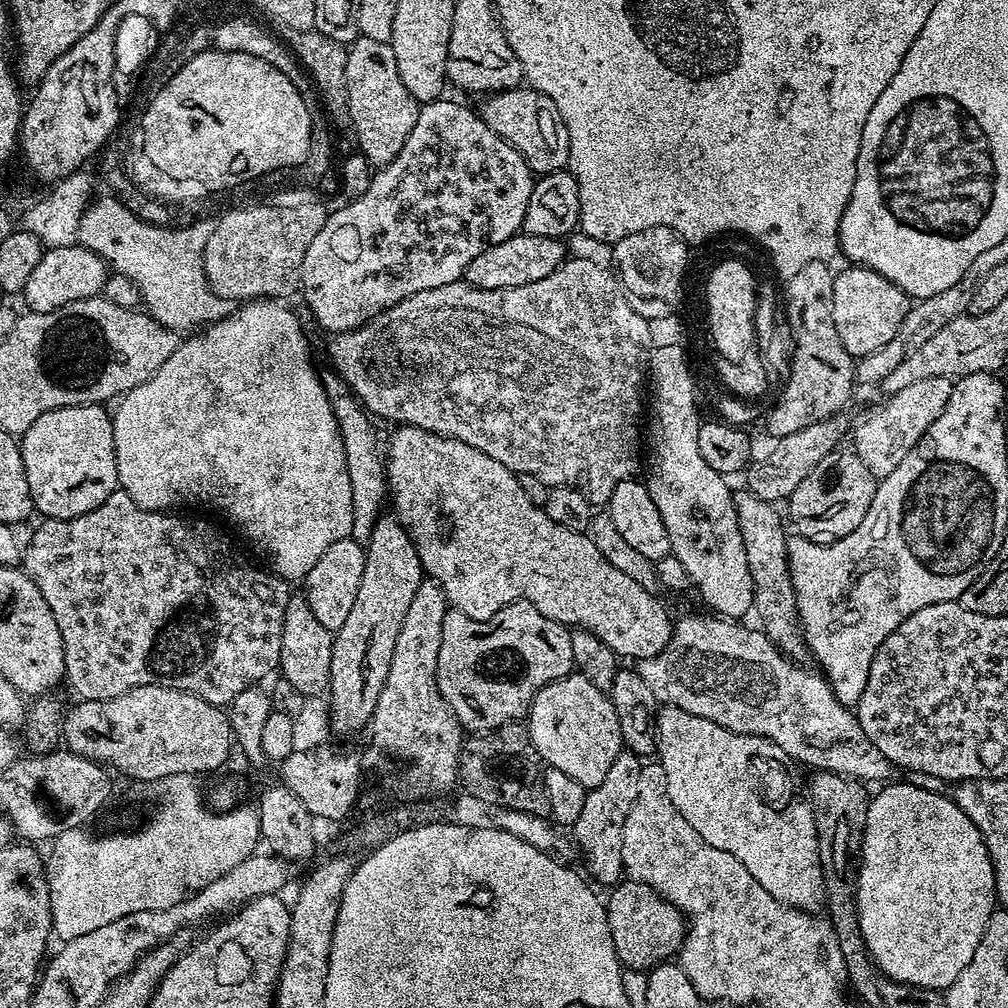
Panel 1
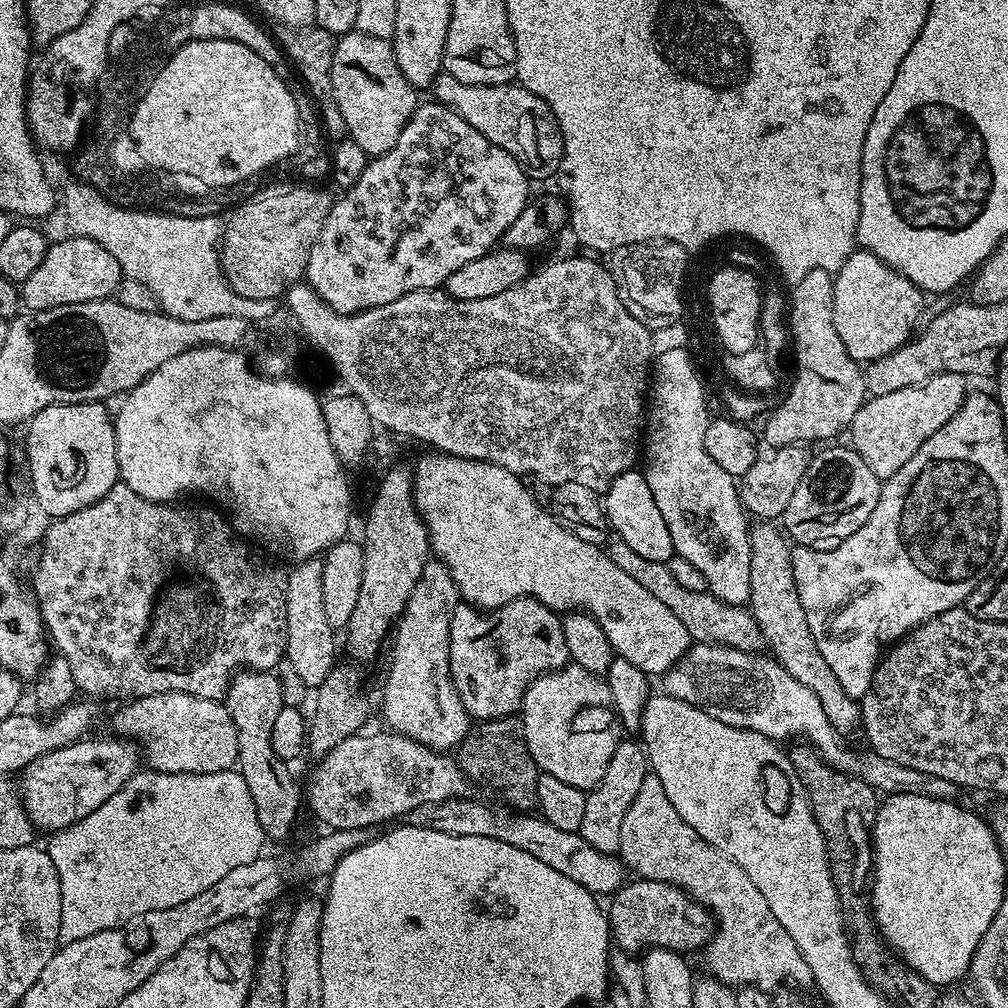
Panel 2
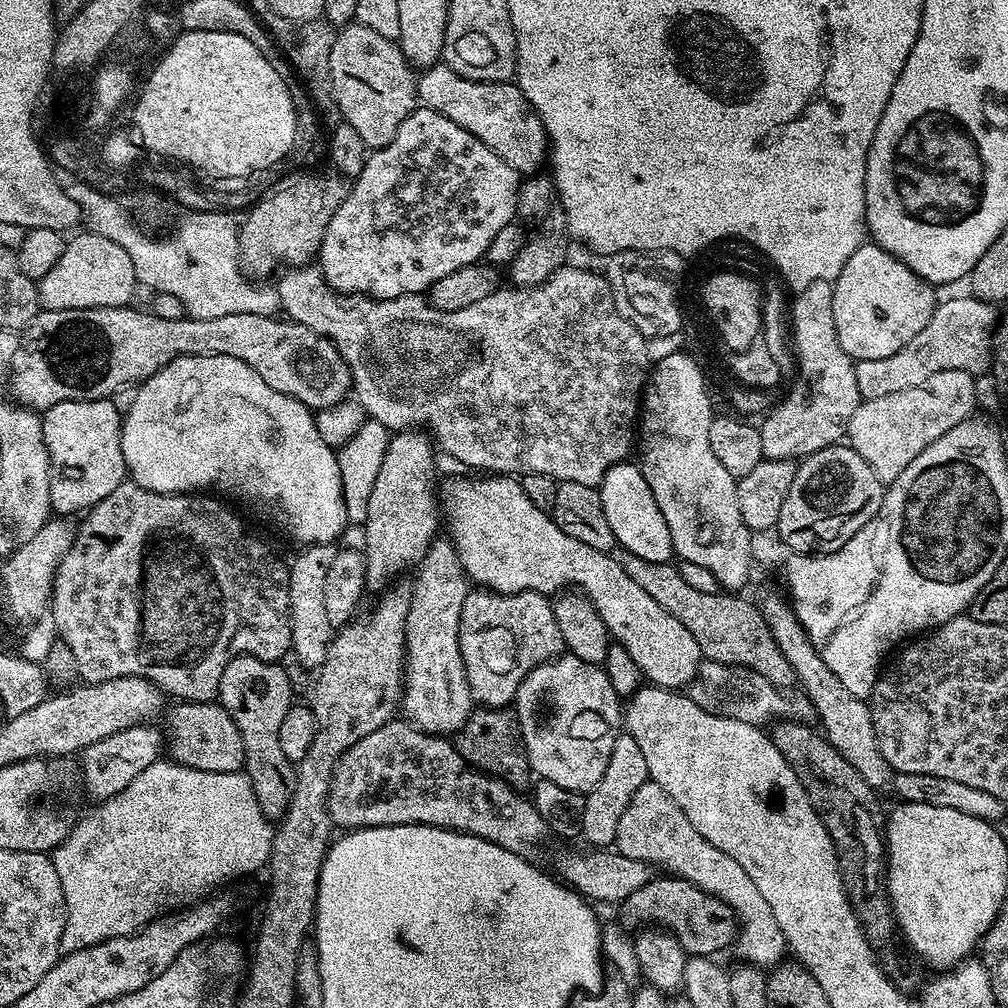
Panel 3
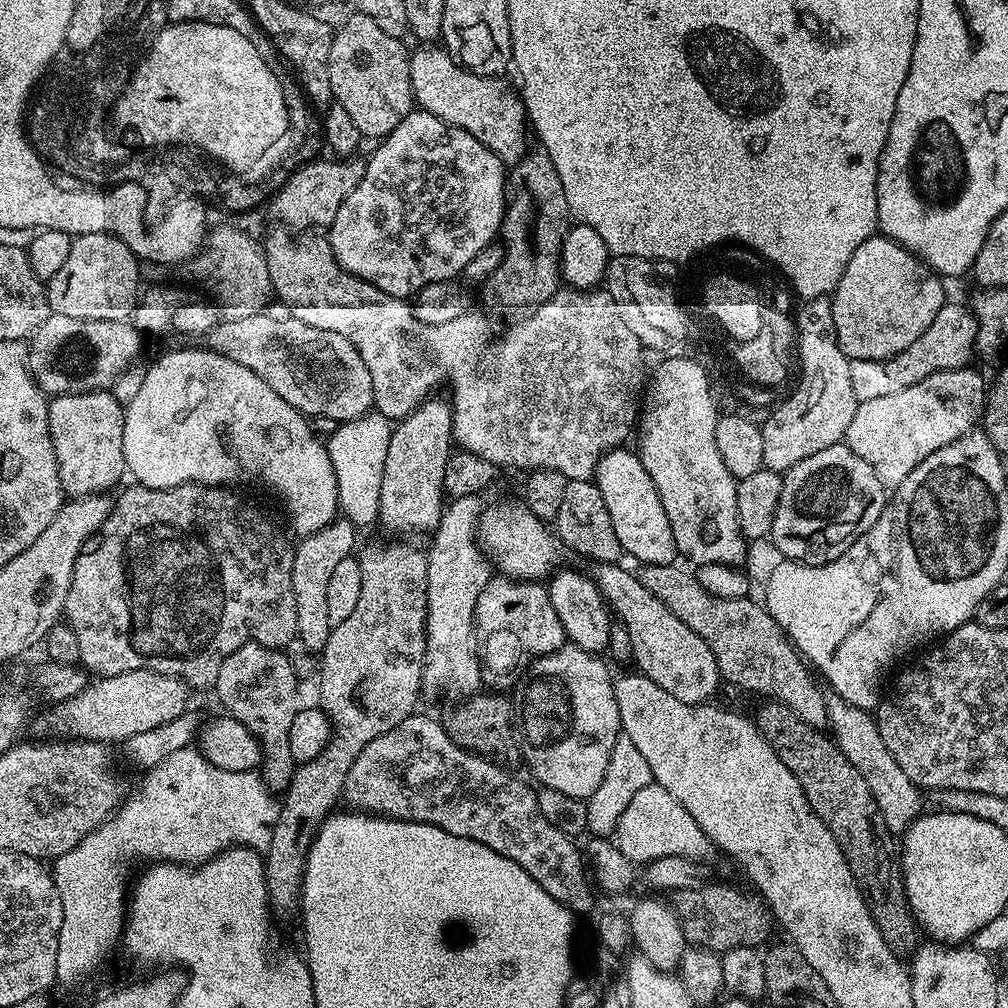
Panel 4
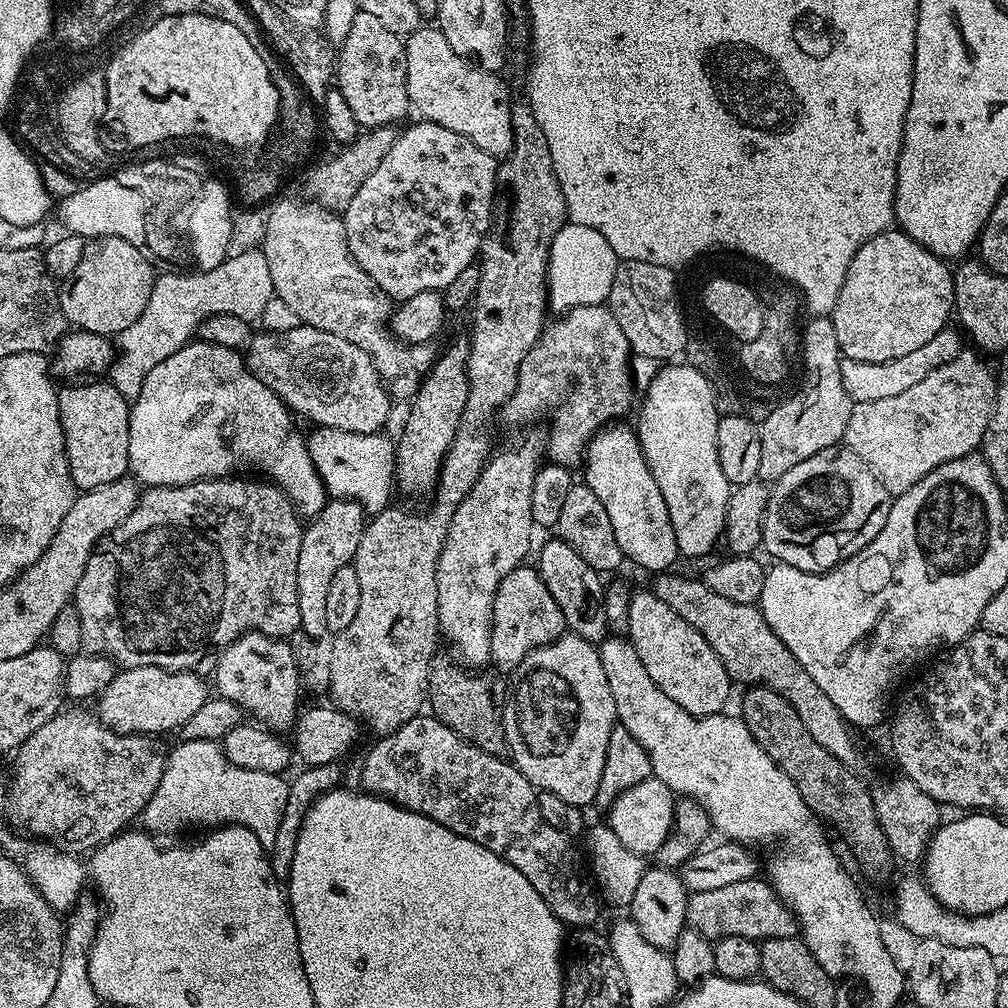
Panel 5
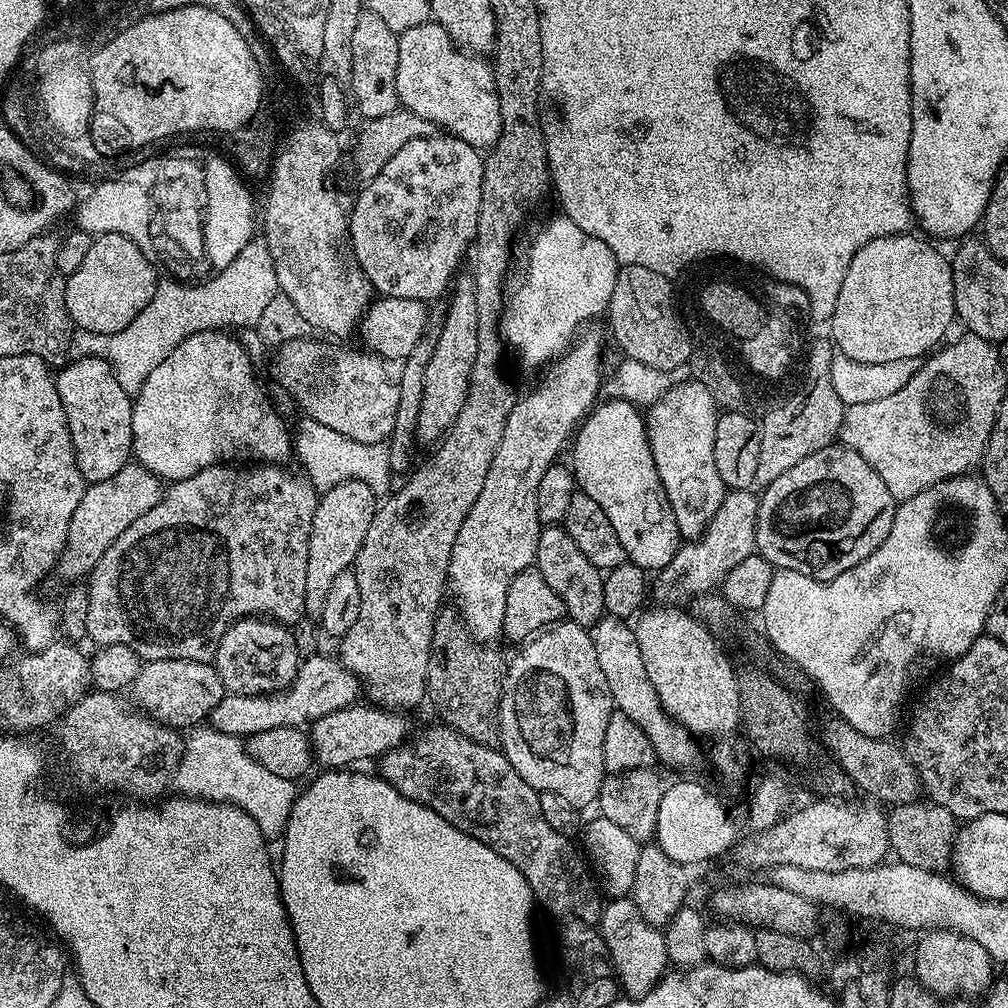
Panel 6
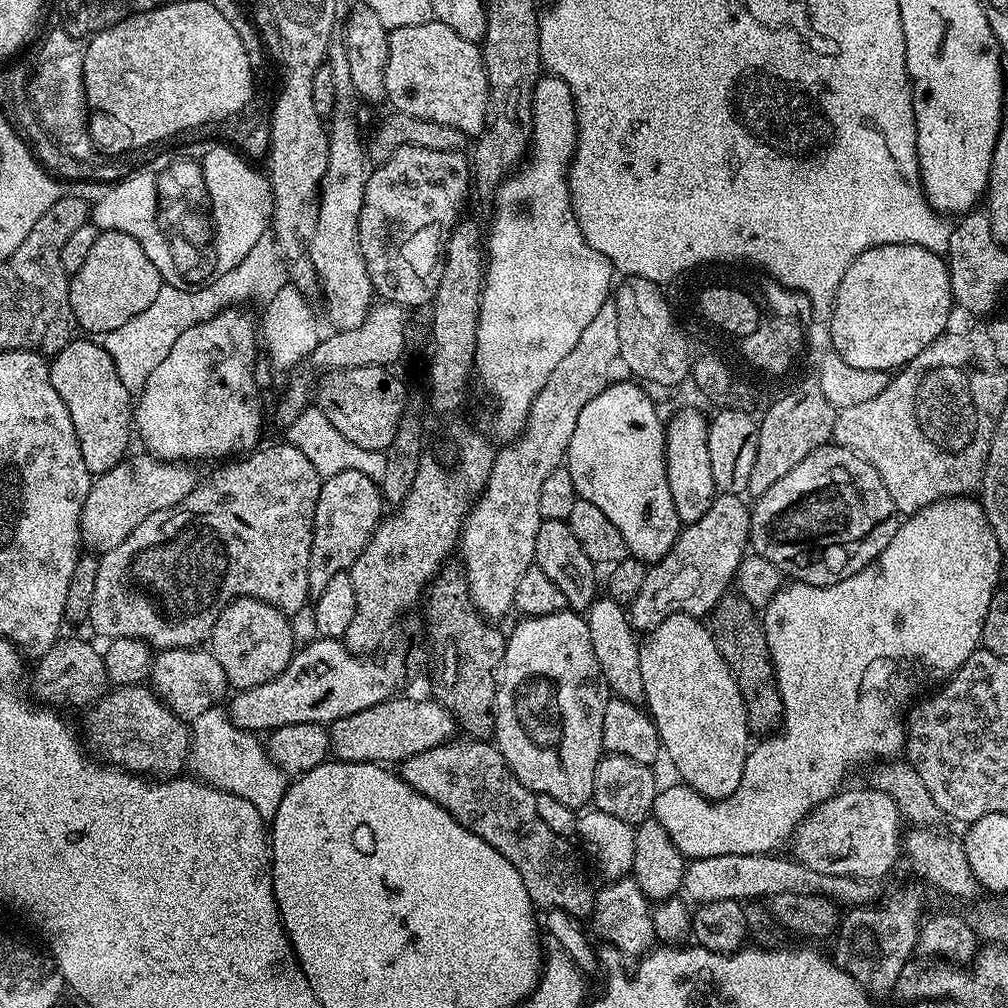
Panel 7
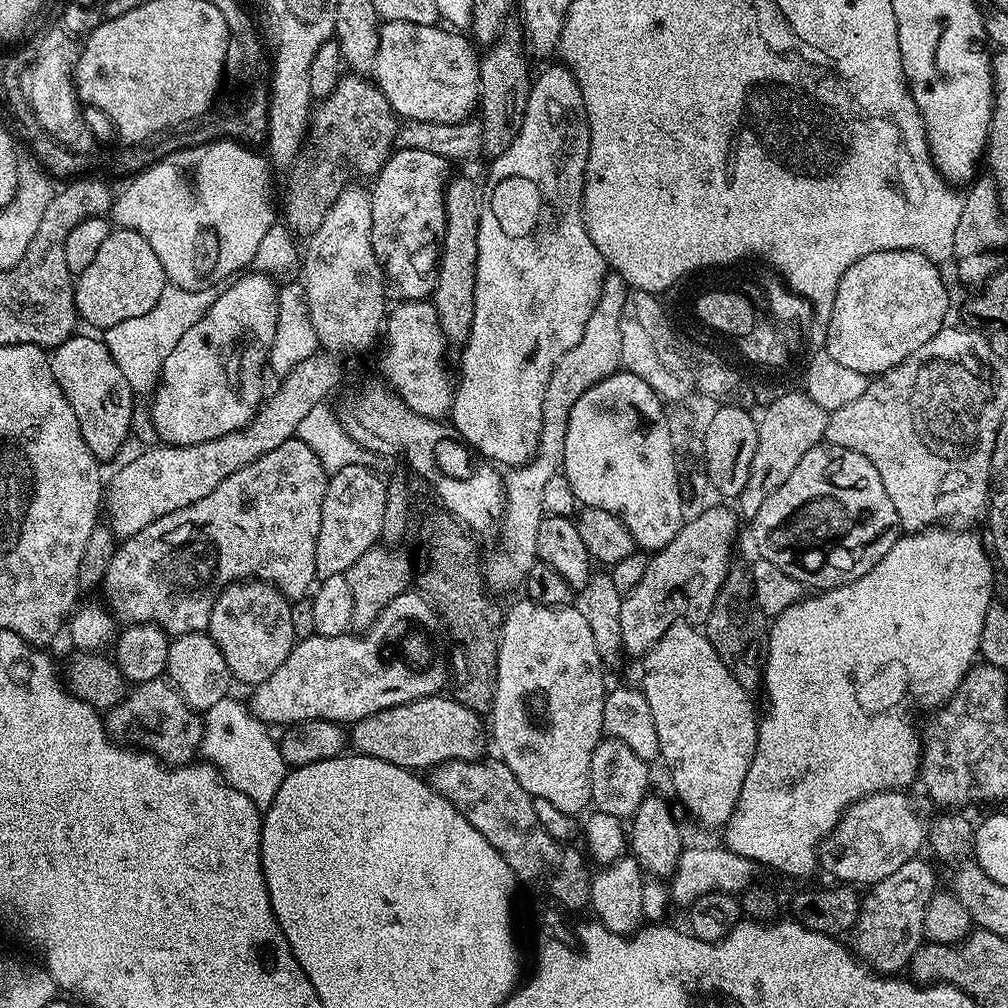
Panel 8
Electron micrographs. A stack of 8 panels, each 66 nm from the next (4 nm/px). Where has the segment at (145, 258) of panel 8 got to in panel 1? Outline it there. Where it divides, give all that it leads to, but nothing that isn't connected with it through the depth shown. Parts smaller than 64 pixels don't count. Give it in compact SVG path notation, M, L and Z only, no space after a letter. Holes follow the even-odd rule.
M79 242L70 246L50 248L45 251L42 262L38 262L38 266L30 273L22 299L28 303L26 308L30 312L58 310L70 302L101 295L109 271L108 264L99 254L85 248Z

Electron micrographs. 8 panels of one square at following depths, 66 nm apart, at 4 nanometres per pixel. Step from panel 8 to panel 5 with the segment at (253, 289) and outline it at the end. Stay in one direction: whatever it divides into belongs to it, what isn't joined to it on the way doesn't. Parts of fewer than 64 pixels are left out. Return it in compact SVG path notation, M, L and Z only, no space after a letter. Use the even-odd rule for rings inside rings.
M197 339L155 366L146 375L138 398L131 401L128 467L141 485L153 488L228 478L233 473L259 474L288 495L301 517L315 518L328 503L330 495L311 460L305 433L296 429L295 422L288 405L249 372L245 357L239 351Z

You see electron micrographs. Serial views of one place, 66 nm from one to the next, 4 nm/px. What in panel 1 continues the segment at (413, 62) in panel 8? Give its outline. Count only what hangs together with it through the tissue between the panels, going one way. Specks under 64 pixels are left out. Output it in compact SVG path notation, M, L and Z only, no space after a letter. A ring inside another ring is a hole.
M531 86L510 88L507 92L498 92L487 97L478 111L484 117L486 126L494 130L528 163L533 173L559 172L567 165L570 154L570 134L558 106L546 94Z

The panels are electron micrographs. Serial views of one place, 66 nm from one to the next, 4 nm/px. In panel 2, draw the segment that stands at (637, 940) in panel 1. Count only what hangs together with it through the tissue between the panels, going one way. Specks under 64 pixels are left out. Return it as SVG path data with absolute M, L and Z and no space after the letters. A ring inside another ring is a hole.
M632 878L612 893L606 915L610 940L617 949L643 954L650 948L665 948L681 954L699 953L716 931L715 919L689 892L661 880Z

